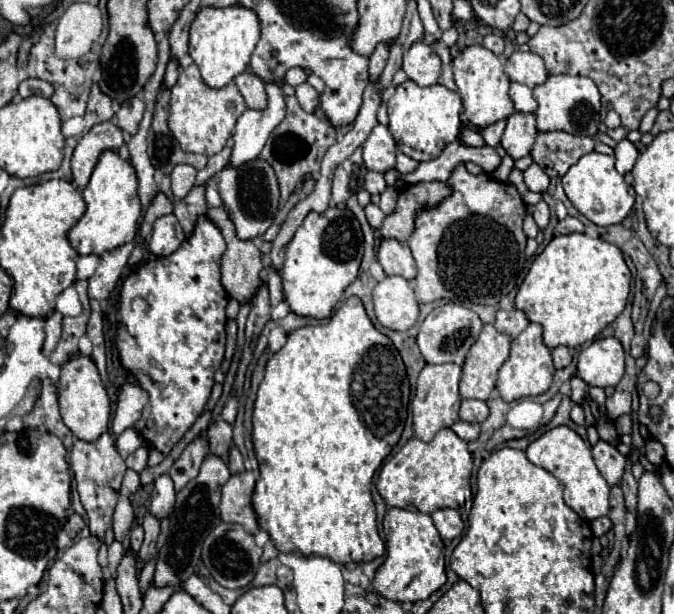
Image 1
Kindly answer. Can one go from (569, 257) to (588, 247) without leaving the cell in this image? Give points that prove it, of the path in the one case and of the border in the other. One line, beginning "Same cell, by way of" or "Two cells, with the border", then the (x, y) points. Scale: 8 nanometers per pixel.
Same cell, by way of (578, 252)

